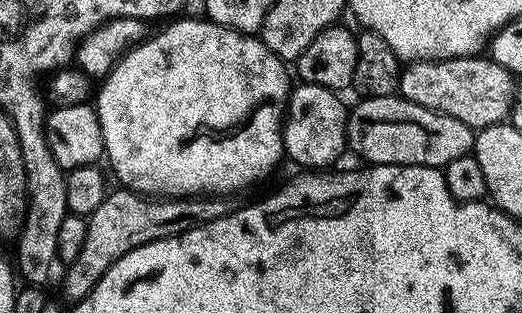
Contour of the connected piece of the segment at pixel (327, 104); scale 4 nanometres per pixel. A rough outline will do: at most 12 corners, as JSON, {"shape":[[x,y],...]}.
{"shape":[[298,84],[283,122],[285,157],[321,171],[341,157],[350,110]]}

